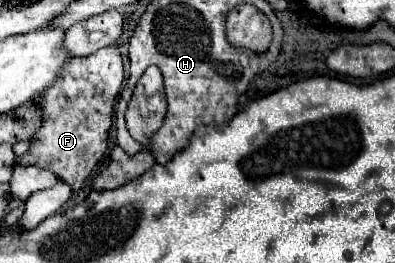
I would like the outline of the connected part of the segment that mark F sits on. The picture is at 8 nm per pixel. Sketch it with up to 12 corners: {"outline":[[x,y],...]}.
{"outline":[[72,58],[18,164],[78,190],[108,148],[124,64]]}

